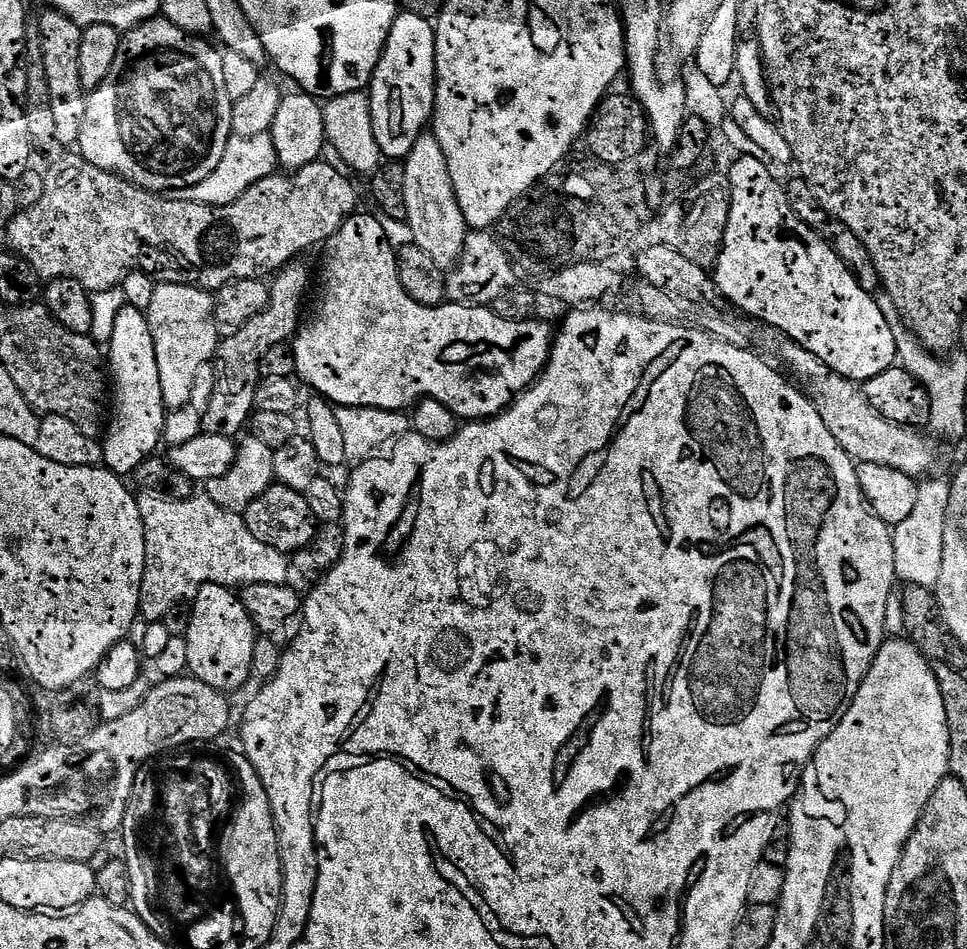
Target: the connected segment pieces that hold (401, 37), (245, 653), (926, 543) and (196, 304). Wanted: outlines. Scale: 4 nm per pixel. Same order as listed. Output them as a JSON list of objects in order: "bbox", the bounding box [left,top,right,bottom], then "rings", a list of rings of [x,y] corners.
[{"bbox":[370,11,436,162],"rings":[[[401,11],[388,31],[384,52],[376,64],[376,72],[370,85],[372,106],[372,129],[380,147],[381,157],[397,162],[410,154],[415,140],[426,132],[432,118],[432,108],[436,104],[436,30],[431,19],[413,12]]]},{"bbox":[183,584,257,690],"rings":[[[206,584],[195,593],[192,604],[192,617],[188,620],[188,633],[183,640],[188,655],[187,671],[195,679],[217,690],[225,690],[231,684],[240,684],[244,672],[252,668],[252,651],[256,648],[257,633],[249,615],[238,599],[220,584]]]},{"bbox":[892,478,951,587],"rings":[[[945,478],[925,479],[917,487],[916,503],[910,515],[903,522],[900,522],[892,531],[892,545],[894,546],[895,577],[898,580],[906,581],[911,587],[921,587],[926,582],[932,582],[936,578],[936,572],[942,566],[942,534],[945,528],[945,510],[948,508],[951,483]]]},{"bbox":[144,282,218,410],"rings":[[[187,282],[176,283],[180,284],[157,283],[152,290],[150,306],[144,310],[154,342],[160,389],[165,405],[172,410],[191,403],[194,378],[200,367],[217,355],[218,347],[213,293]]]}]

